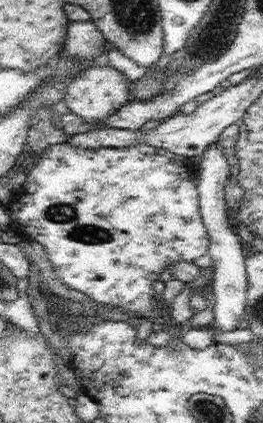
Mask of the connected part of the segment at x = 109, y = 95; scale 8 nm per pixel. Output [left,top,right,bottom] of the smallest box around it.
[62,60,132,120]

